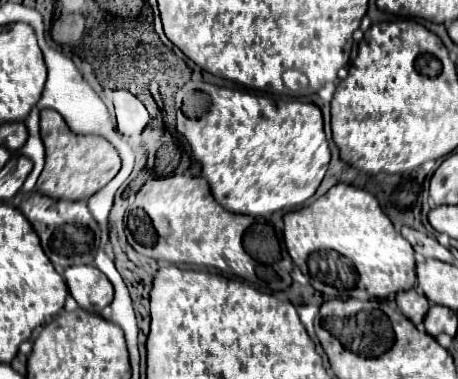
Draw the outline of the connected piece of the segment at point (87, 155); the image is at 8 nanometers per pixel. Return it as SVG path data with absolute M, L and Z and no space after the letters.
M56 110L40 112L40 134L46 146L46 166L36 182L36 190L44 196L54 200L88 200L120 170L120 156L106 138L74 134Z

